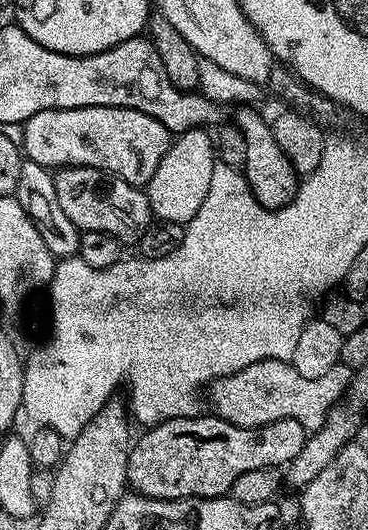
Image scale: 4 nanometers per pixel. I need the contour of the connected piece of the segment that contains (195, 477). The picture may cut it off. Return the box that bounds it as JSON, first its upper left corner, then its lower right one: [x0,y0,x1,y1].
[127,415,309,501]

